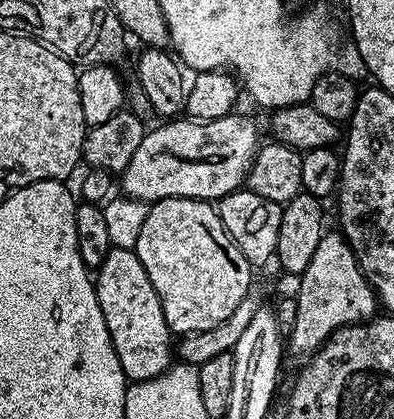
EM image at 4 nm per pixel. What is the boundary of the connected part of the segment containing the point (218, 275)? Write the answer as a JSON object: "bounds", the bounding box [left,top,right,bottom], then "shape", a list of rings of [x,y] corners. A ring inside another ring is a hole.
{"bounds":[133,197,252,335],"shape":[[[177,197],[153,202],[133,250],[156,287],[164,319],[174,335],[215,329],[240,307],[240,299],[252,287],[252,266],[224,231],[218,210],[209,201]]]}

